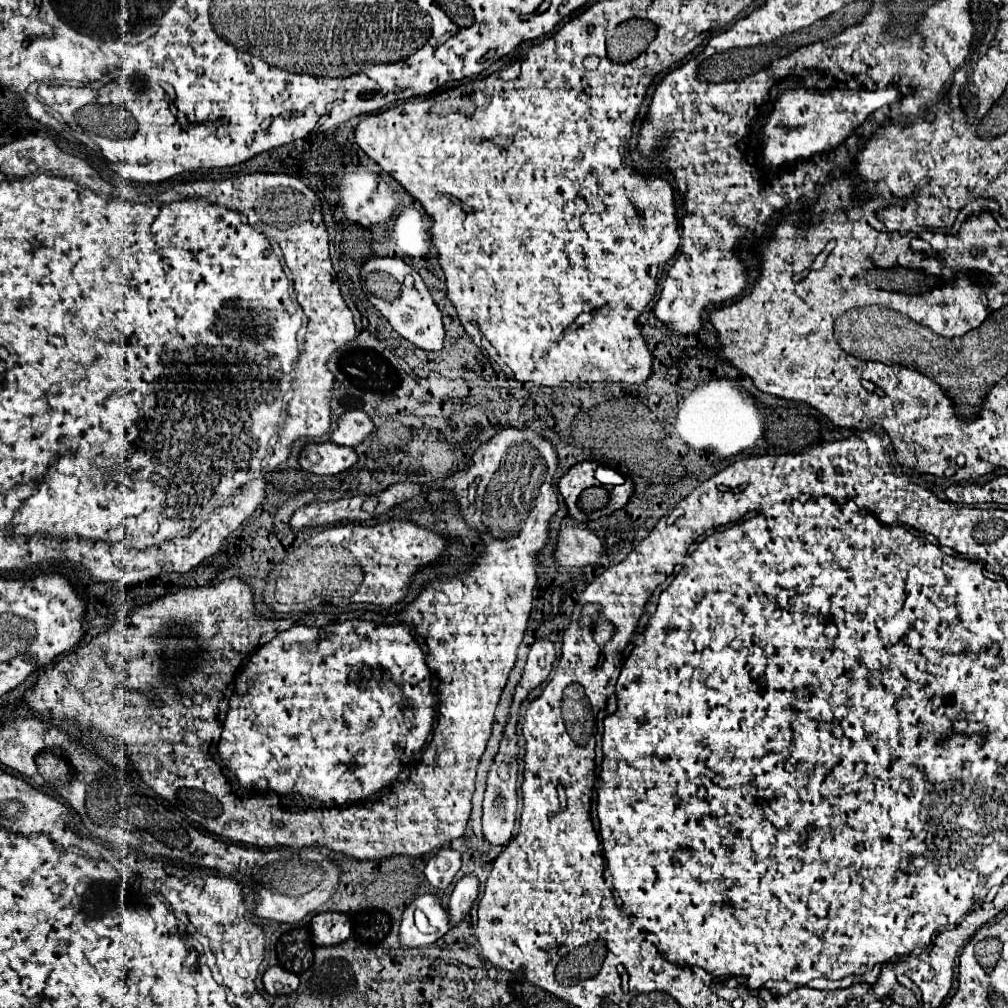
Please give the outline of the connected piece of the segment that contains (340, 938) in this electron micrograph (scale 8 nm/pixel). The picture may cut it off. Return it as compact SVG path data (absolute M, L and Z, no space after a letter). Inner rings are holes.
M318 913L310 925L310 939L316 947L330 947L344 943L350 933L350 917L346 913Z

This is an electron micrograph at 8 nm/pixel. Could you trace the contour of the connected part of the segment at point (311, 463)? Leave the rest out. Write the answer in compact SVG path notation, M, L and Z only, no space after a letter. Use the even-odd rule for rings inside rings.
M310 443L300 453L302 469L316 475L338 475L356 465L358 455L354 449L336 443Z

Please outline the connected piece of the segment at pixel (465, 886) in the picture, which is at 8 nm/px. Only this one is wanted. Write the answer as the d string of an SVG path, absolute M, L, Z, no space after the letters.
M468 875L456 883L456 887L450 895L450 905L448 905L450 927L456 927L468 915L476 895L478 895L478 879L476 877Z

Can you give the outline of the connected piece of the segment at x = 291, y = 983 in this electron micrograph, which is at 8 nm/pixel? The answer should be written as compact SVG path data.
M270 967L264 977L264 989L270 993L270 995L290 995L292 991L296 991L300 979L290 973L290 971L284 971L282 967Z

